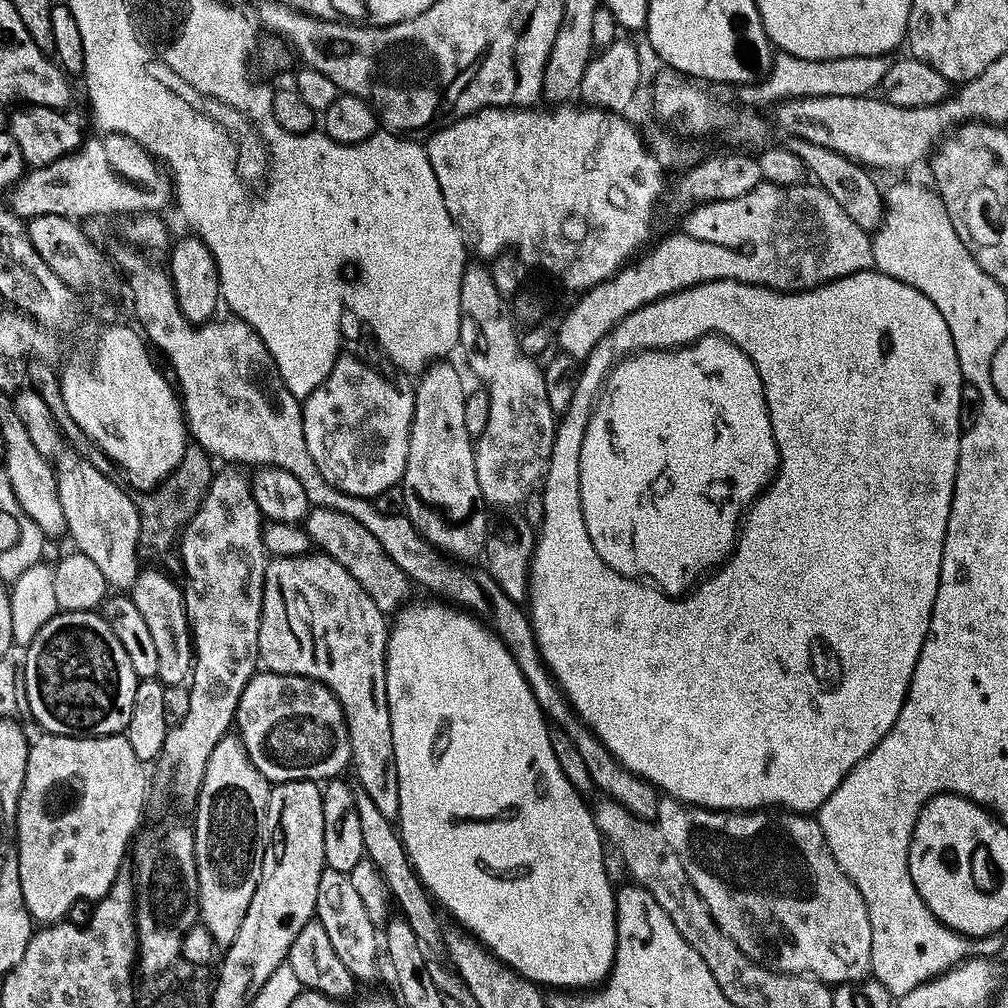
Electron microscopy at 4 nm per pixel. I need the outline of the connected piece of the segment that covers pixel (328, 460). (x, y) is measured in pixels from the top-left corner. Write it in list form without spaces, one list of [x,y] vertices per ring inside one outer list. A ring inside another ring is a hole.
[[[340,355],[322,386],[303,397],[302,407],[306,450],[310,450],[310,458],[314,458],[314,466],[318,466],[322,478],[351,496],[375,498],[404,479],[416,393],[409,385],[407,388],[404,384],[395,384],[368,367],[372,366],[356,361],[354,356]]]

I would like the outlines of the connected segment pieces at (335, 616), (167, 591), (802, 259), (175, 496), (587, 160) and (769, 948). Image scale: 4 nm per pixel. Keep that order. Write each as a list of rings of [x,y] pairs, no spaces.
[[[307,554],[303,556],[275,557],[269,559],[268,569],[264,575],[264,593],[262,594],[262,614],[260,615],[260,629],[258,630],[258,646],[260,647],[260,660],[263,667],[270,672],[281,672],[284,676],[308,676],[312,680],[320,680],[336,695],[338,702],[344,711],[344,717],[348,720],[348,737],[352,747],[351,771],[356,771],[355,783],[359,791],[370,794],[370,799],[378,810],[388,820],[395,821],[400,815],[400,803],[398,802],[398,770],[394,762],[394,738],[390,734],[390,710],[386,702],[386,650],[388,649],[388,630],[390,624],[385,613],[370,602],[370,594],[350,578],[350,574],[338,562],[323,554]]]
[[[141,571],[130,589],[130,597],[138,606],[146,622],[150,635],[154,638],[158,650],[157,677],[161,684],[184,684],[191,677],[194,663],[192,630],[188,627],[188,615],[184,609],[184,593],[181,585],[175,584],[168,576],[160,572]]]
[[[762,182],[754,190],[742,194],[738,198],[712,200],[708,204],[697,204],[689,212],[692,213],[685,218],[684,224],[682,224],[682,230],[687,236],[698,238],[701,242],[716,240],[718,246],[732,244],[732,248],[744,248],[744,256],[748,256],[748,260],[752,260],[752,268],[756,268],[756,272],[752,272],[752,276],[756,276],[756,284],[761,284],[763,288],[773,288],[776,292],[806,292],[809,288],[818,288],[822,284],[828,284],[831,280],[841,280],[843,276],[849,276],[855,272],[869,271],[874,265],[872,236],[865,228],[858,226],[858,222],[854,222],[854,218],[850,218],[850,214],[846,214],[846,210],[842,210],[842,206],[838,206],[838,202],[834,202],[834,198],[825,188],[821,188],[815,182],[801,182],[792,185],[791,188],[778,186],[771,182]]]
[[[197,444],[187,445],[181,462],[165,477],[157,487],[135,497],[136,508],[140,511],[140,542],[141,545],[149,544],[152,548],[164,552],[168,543],[192,520],[194,514],[200,509],[205,493],[212,484],[214,467],[212,458]]]
[[[552,106],[549,112],[532,112],[536,110],[531,107],[483,108],[480,112],[452,121],[445,128],[435,129],[427,137],[426,151],[430,158],[430,166],[434,170],[434,178],[438,178],[442,198],[449,208],[450,218],[456,221],[456,229],[463,236],[467,251],[471,255],[472,252],[476,255],[473,257],[495,258],[511,250],[521,265],[527,266],[529,264],[532,268],[541,268],[546,275],[553,276],[562,287],[587,290],[594,287],[595,284],[601,284],[603,280],[612,279],[649,243],[647,240],[648,235],[652,232],[652,215],[655,214],[656,203],[659,202],[660,195],[664,192],[666,172],[652,155],[645,137],[643,140],[639,130],[627,120],[629,118],[627,115],[618,112],[606,112],[603,108],[591,106],[564,107],[568,106]]]
[[[664,796],[658,802],[658,814],[654,821],[656,827],[662,830],[662,838],[670,842],[674,854],[678,854],[682,866],[690,882],[694,882],[694,890],[706,902],[714,922],[728,935],[746,954],[749,959],[772,968],[775,972],[789,972],[795,976],[815,976],[817,981],[829,986],[853,984],[856,980],[863,980],[872,971],[872,931],[870,930],[870,914],[866,910],[866,902],[858,888],[850,878],[834,862],[834,854],[830,854],[830,846],[826,846],[826,838],[822,834],[819,819],[802,812],[789,812],[787,810],[753,810],[751,812],[722,812],[715,808],[697,808],[694,804],[683,804],[673,796]]]

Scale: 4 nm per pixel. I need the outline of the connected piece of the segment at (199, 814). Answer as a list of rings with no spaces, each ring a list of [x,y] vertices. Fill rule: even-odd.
[[[239,735],[223,736],[206,762],[206,774],[194,801],[199,923],[210,930],[220,946],[235,942],[259,884],[269,791],[270,781],[250,762]]]

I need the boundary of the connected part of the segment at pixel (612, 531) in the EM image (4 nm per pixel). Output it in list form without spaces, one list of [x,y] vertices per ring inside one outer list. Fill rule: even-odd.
[[[715,334],[704,336],[700,340],[695,340],[692,344],[686,344],[679,348],[671,350],[661,350],[659,352],[638,352],[617,363],[612,371],[608,373],[607,380],[602,385],[600,396],[600,408],[604,411],[604,416],[594,414],[590,418],[590,422],[586,426],[586,438],[582,438],[582,454],[580,455],[580,478],[582,481],[582,518],[586,522],[586,534],[590,534],[590,542],[594,542],[594,550],[598,552],[602,558],[602,562],[606,562],[606,566],[610,566],[610,570],[614,570],[618,574],[628,576],[631,580],[647,582],[665,592],[673,598],[680,598],[685,595],[703,577],[705,574],[711,573],[720,567],[731,557],[732,550],[736,546],[736,538],[740,531],[741,523],[752,506],[753,500],[772,483],[772,477],[776,475],[780,466],[780,452],[776,449],[776,435],[772,433],[772,423],[770,422],[770,414],[768,413],[768,400],[764,397],[764,387],[762,386],[762,378],[758,374],[758,370],[754,366],[754,362],[745,352],[738,346],[731,344],[729,340],[723,336]],[[664,480],[728,480],[724,484],[724,488],[664,488]]]

